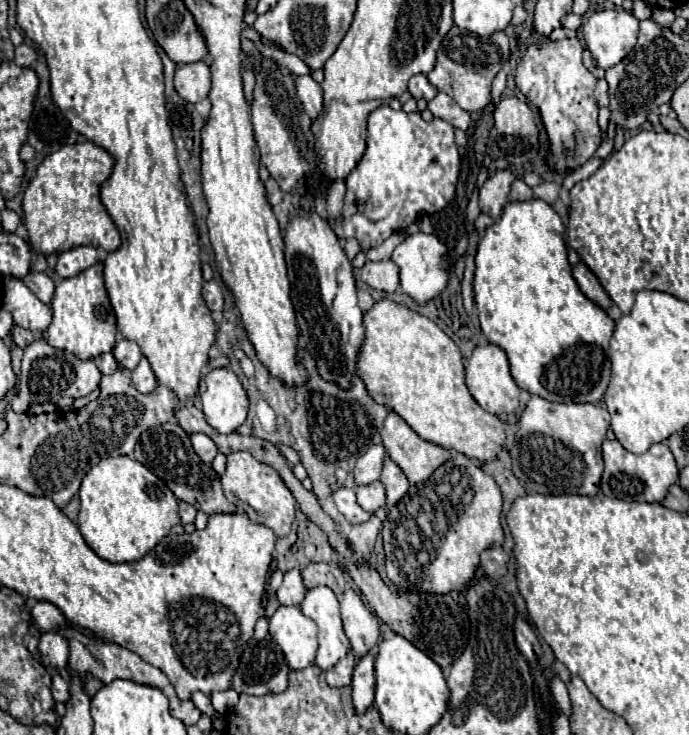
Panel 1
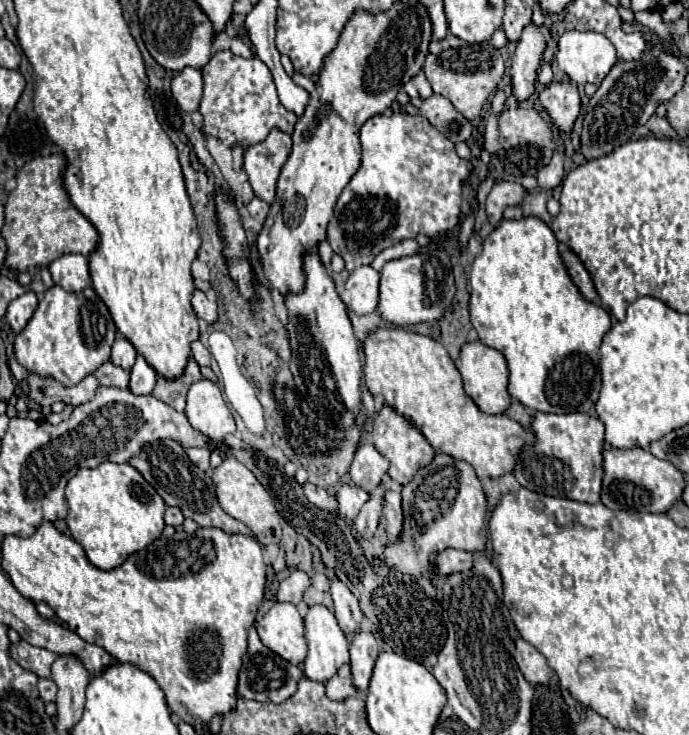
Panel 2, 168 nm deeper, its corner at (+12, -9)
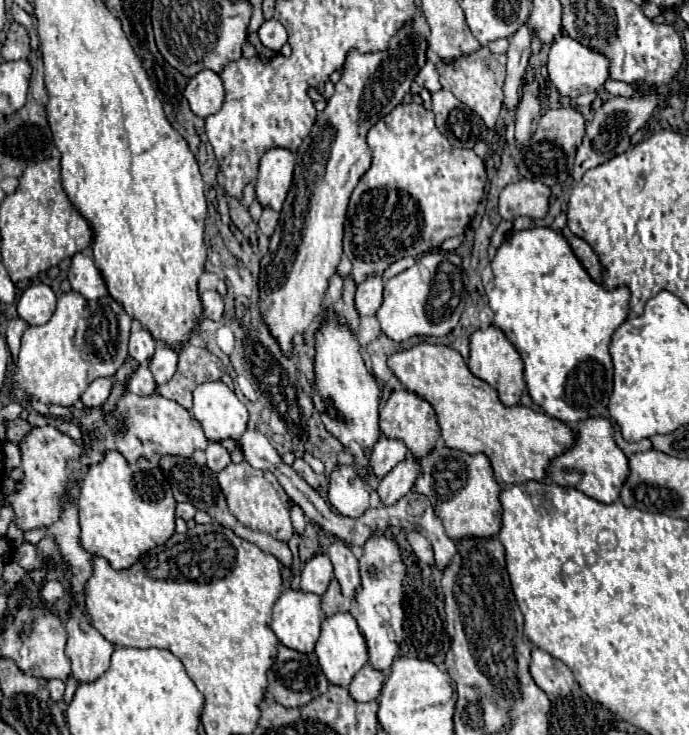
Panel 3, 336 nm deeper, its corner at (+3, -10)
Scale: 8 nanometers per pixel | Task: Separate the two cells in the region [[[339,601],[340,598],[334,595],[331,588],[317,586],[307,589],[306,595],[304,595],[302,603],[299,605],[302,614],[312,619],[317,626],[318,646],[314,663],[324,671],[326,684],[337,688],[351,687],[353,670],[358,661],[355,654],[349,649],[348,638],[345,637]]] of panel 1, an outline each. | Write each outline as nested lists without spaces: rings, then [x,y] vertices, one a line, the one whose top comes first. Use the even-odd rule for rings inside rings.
[[[317,586],[316,588],[307,589],[306,595],[304,595],[302,603],[299,605],[302,614],[316,623],[318,646],[314,663],[322,671],[332,668],[338,660],[344,658],[348,651],[350,651],[348,638],[345,637],[343,629],[339,601],[340,598],[334,595],[331,588]]]
[[[348,651],[346,656],[332,668],[328,668],[328,670],[324,671],[324,677],[326,684],[330,687],[341,688],[343,686],[351,687],[351,679],[353,670],[357,664],[358,659],[355,658],[355,654],[353,652]]]

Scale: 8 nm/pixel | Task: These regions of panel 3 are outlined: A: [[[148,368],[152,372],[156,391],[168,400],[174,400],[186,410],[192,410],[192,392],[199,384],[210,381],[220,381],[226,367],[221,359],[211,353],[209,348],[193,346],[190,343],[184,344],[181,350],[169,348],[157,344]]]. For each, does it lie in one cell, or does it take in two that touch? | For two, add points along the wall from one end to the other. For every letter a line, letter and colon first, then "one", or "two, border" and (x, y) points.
A: two, border (178, 351), (176, 370), (165, 383), (156, 387)

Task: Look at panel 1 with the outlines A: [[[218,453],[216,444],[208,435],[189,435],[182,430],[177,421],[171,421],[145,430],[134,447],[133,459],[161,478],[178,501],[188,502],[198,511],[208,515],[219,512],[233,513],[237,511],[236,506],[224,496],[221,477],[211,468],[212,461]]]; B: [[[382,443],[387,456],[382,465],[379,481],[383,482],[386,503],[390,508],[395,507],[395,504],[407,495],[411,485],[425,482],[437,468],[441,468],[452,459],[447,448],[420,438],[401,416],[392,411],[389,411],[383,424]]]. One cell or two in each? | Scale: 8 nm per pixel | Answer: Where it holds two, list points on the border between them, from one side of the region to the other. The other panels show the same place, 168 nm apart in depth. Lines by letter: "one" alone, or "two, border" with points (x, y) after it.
A: two, border (189, 435), (193, 451), (202, 461), (210, 465)
B: two, border (387, 454), (401, 469), (410, 485)

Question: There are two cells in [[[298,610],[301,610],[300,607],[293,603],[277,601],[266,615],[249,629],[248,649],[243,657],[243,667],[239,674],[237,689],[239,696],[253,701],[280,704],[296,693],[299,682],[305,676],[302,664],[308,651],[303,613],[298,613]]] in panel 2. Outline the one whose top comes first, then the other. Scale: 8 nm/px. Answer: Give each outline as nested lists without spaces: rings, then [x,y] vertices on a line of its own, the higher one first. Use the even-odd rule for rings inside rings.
[[[277,601],[255,622],[262,643],[282,659],[303,664],[308,651],[303,613],[293,603]]]
[[[256,627],[249,629],[248,649],[243,657],[243,667],[239,674],[237,694],[259,702],[283,703],[298,690],[299,682],[304,677],[301,664],[293,664],[266,647],[257,633]]]

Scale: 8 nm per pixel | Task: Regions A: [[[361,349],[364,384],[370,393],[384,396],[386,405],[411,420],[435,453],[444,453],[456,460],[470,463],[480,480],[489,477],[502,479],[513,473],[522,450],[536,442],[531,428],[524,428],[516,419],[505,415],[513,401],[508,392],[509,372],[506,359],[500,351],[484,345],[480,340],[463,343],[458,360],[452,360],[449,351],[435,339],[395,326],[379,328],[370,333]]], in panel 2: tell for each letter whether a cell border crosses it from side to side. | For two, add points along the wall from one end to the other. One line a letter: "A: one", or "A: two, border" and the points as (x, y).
A: two, border (455, 360), (463, 388), (473, 402), (484, 412), (504, 413)

